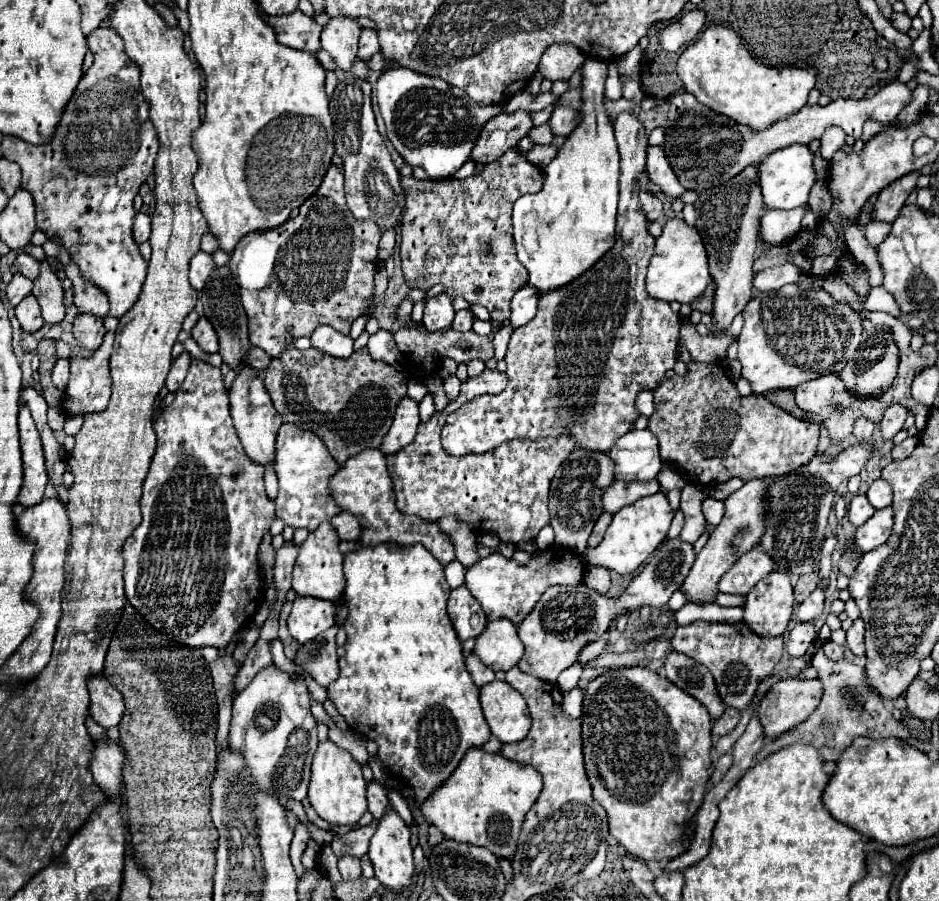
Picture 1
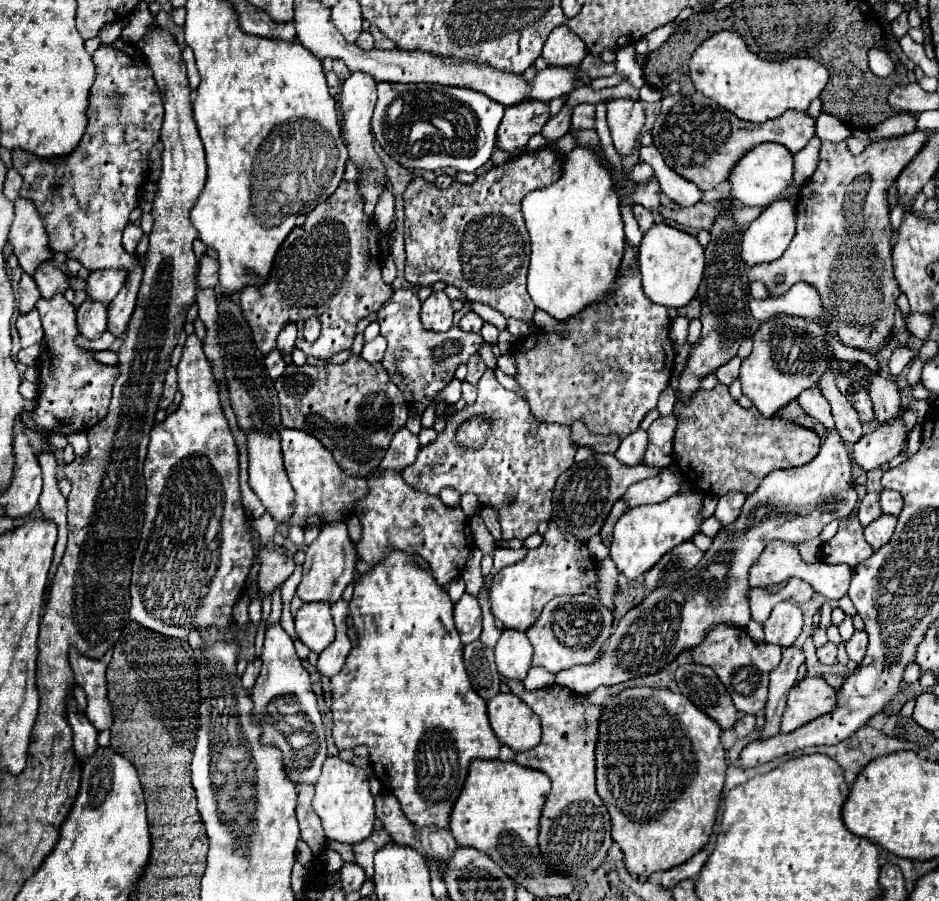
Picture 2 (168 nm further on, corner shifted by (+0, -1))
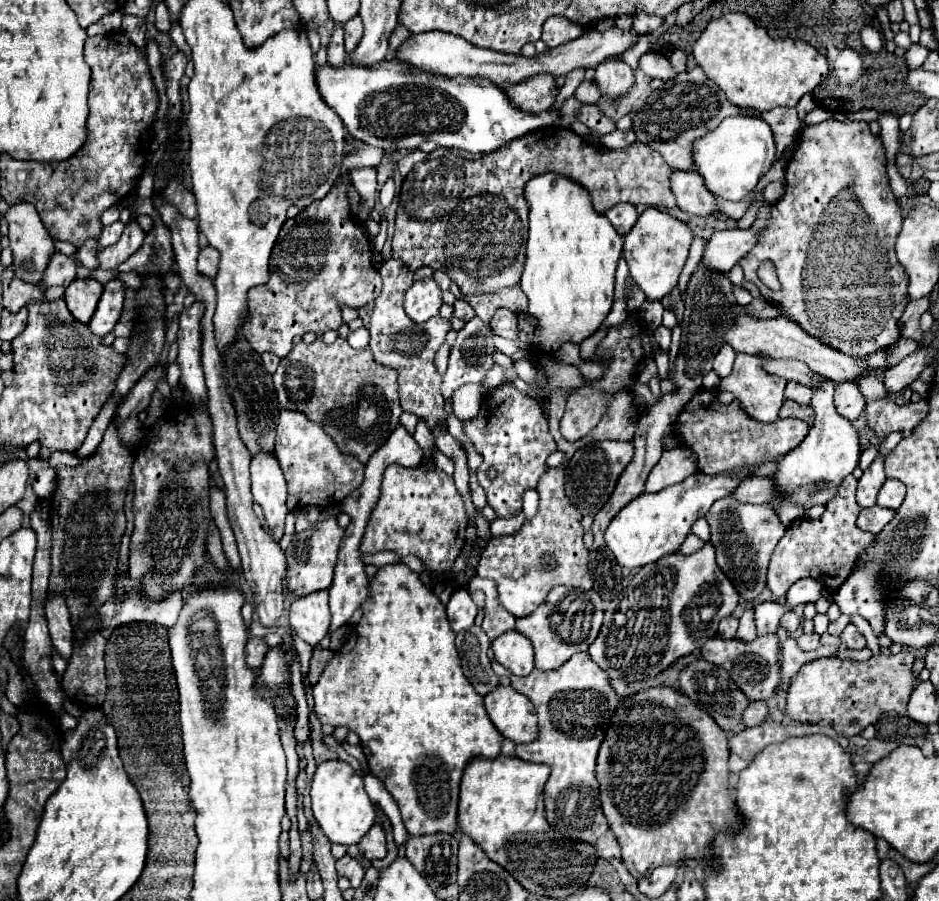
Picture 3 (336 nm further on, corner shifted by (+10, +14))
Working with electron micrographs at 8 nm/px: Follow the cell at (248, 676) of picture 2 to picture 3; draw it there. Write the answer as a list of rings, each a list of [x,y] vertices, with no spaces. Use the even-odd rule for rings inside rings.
[[[250,639],[246,643],[246,665],[250,669],[258,669],[262,665],[262,659],[264,659],[266,651],[268,651],[268,647],[262,639]]]

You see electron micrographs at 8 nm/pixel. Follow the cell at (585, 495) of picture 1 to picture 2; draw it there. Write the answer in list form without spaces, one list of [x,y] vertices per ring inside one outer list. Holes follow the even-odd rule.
[[[594,454],[586,462],[574,464],[556,482],[552,520],[556,520],[556,524],[560,524],[560,528],[568,528],[568,532],[572,532],[574,536],[588,540],[590,536],[600,532],[604,520],[610,514],[610,508],[614,506],[614,502],[618,498],[624,496],[624,492],[628,490],[630,484],[654,477],[661,471],[661,469],[649,467],[643,463],[636,464],[636,466],[620,464],[620,460],[612,454]]]

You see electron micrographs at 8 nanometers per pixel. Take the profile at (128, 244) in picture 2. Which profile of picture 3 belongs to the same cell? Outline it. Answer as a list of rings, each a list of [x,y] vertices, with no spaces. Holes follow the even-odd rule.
[[[116,221],[116,223],[108,225],[108,227],[104,227],[104,231],[102,231],[102,237],[100,237],[100,247],[114,245],[114,243],[120,239],[120,235],[122,235],[124,227],[126,227],[126,225],[124,225],[122,221]]]

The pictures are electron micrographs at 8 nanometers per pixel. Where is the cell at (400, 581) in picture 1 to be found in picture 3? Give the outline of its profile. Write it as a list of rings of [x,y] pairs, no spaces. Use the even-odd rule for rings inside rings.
[[[390,563],[390,565],[384,565],[384,567],[378,569],[378,573],[370,579],[368,589],[370,589],[370,597],[360,607],[362,609],[360,623],[352,629],[352,635],[348,637],[344,647],[334,653],[334,657],[324,667],[324,671],[320,675],[320,681],[312,687],[316,715],[322,721],[322,725],[348,727],[350,731],[354,731],[360,737],[362,751],[364,751],[364,755],[368,757],[368,763],[370,763],[370,773],[376,775],[384,783],[388,793],[398,803],[400,813],[402,813],[402,821],[404,821],[404,825],[406,825],[410,835],[428,835],[428,833],[438,833],[438,831],[456,833],[456,807],[458,807],[458,789],[460,789],[462,771],[464,771],[466,763],[472,757],[490,757],[490,759],[496,757],[500,753],[500,745],[502,745],[504,737],[492,725],[490,717],[486,715],[482,697],[466,681],[466,677],[464,677],[464,673],[460,669],[460,659],[458,659],[458,651],[456,651],[456,645],[454,645],[454,631],[452,631],[452,627],[448,623],[444,605],[440,603],[436,593],[420,581],[418,573],[414,573],[404,563]]]

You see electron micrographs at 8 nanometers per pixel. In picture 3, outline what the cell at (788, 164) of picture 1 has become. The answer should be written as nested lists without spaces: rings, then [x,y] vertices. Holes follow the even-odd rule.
[[[726,117],[714,131],[694,143],[694,163],[706,187],[728,201],[742,201],[772,167],[774,159],[776,143],[772,129],[754,117]]]

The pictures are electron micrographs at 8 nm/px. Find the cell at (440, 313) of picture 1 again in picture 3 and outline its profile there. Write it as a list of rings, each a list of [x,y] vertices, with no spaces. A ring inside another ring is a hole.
[[[432,277],[414,281],[414,285],[406,291],[404,297],[404,309],[410,319],[416,323],[424,323],[430,317],[438,315],[438,309],[442,305],[442,289],[436,285]]]

